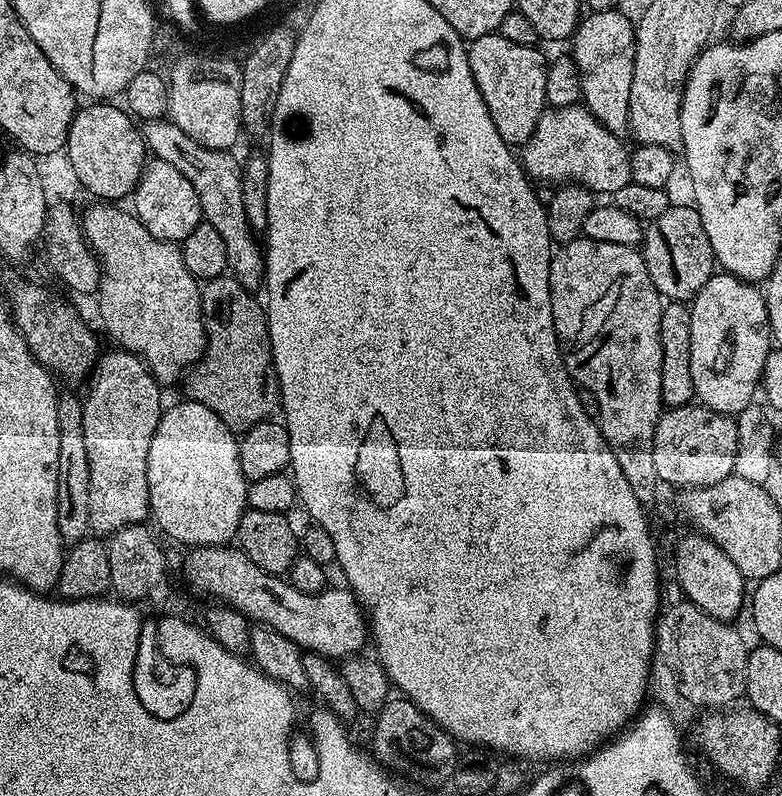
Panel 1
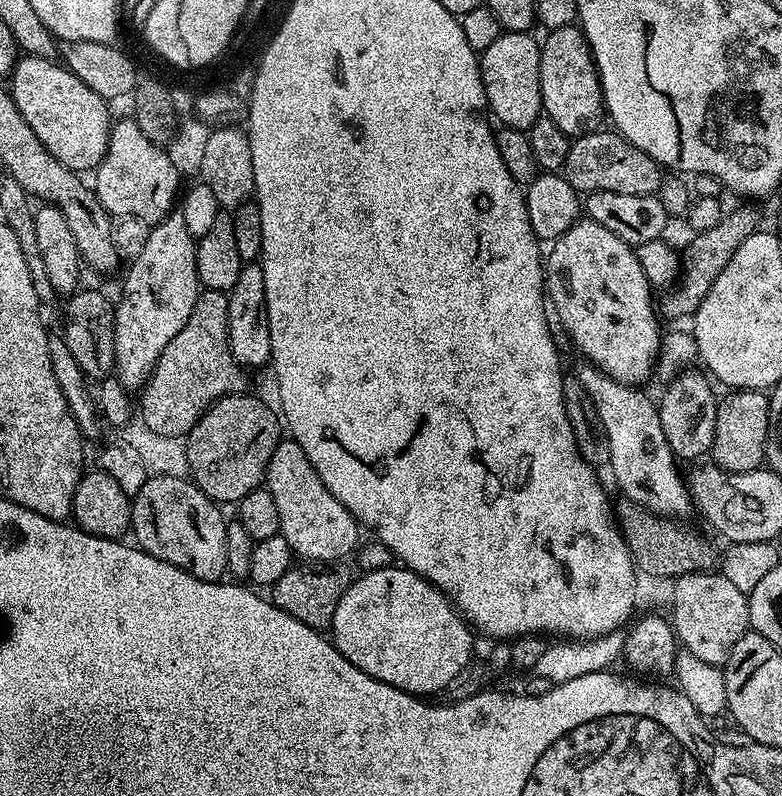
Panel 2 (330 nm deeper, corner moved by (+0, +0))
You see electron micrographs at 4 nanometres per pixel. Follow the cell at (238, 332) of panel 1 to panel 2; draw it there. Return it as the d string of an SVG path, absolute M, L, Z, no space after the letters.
M211 290L201 291L194 302L194 310L190 310L190 318L186 318L186 326L166 342L166 350L158 358L152 375L144 385L140 396L139 419L157 434L187 437L188 432L202 418L202 414L216 400L223 396L240 394L244 388L245 369L235 358L228 345L228 298L223 292Z

